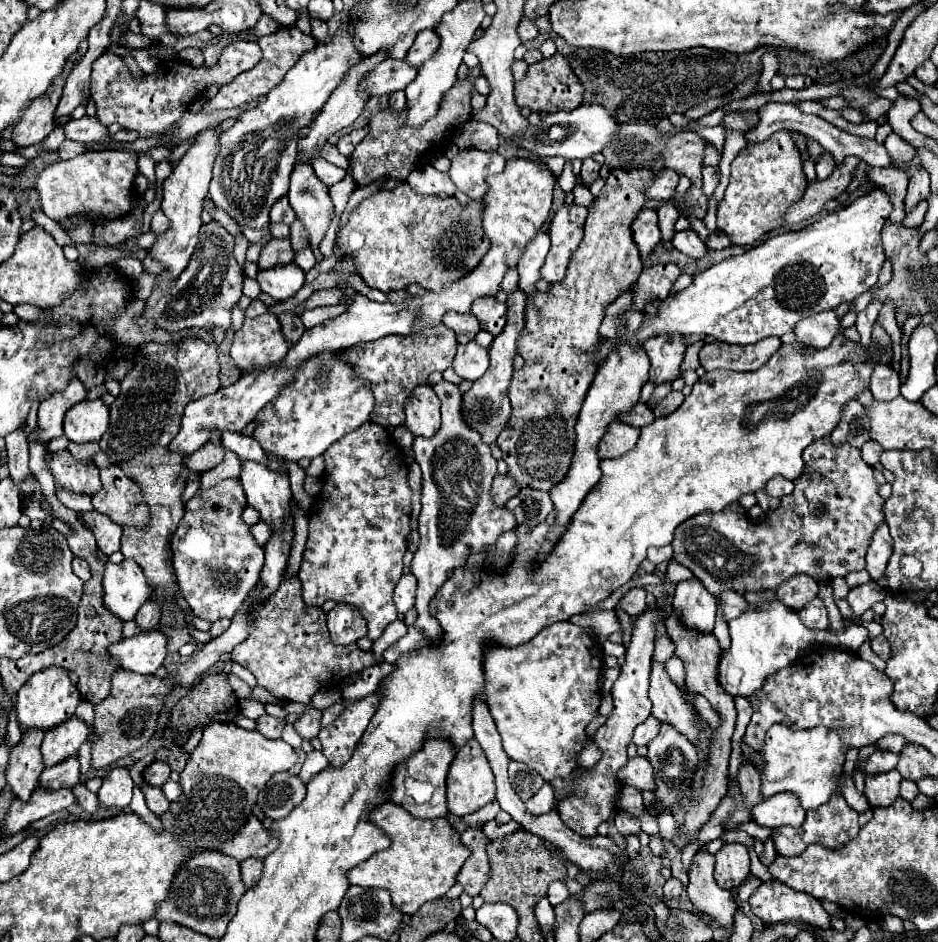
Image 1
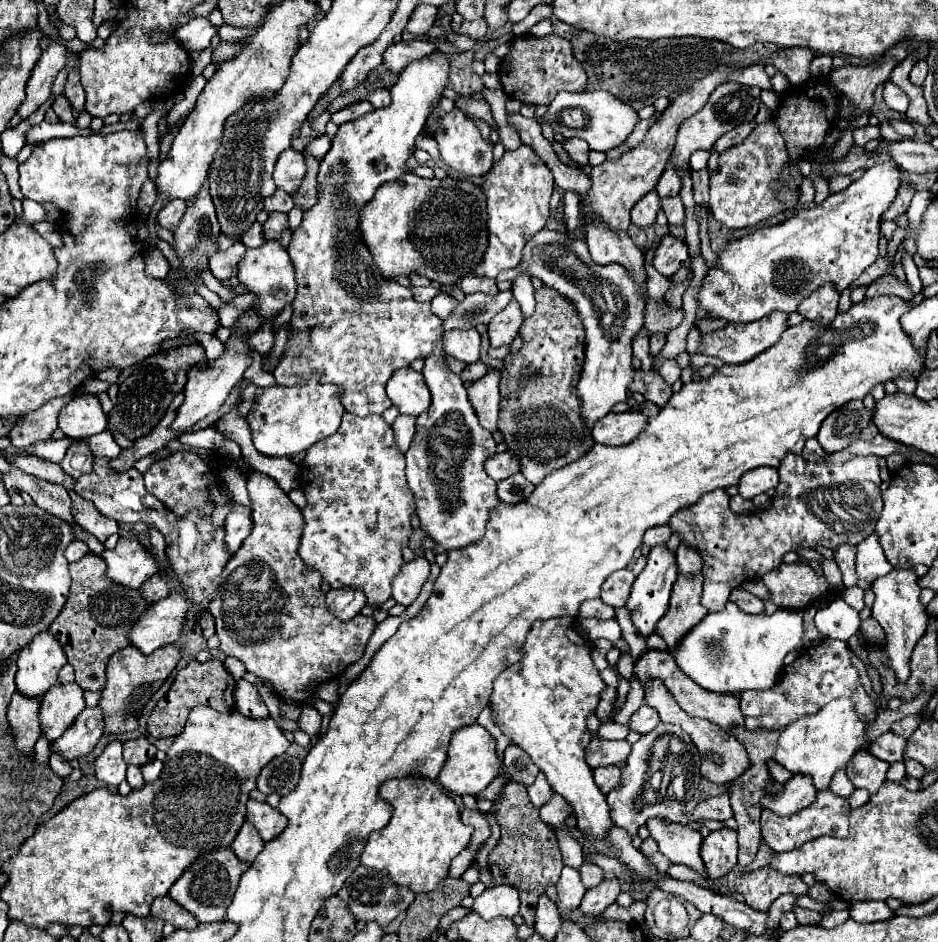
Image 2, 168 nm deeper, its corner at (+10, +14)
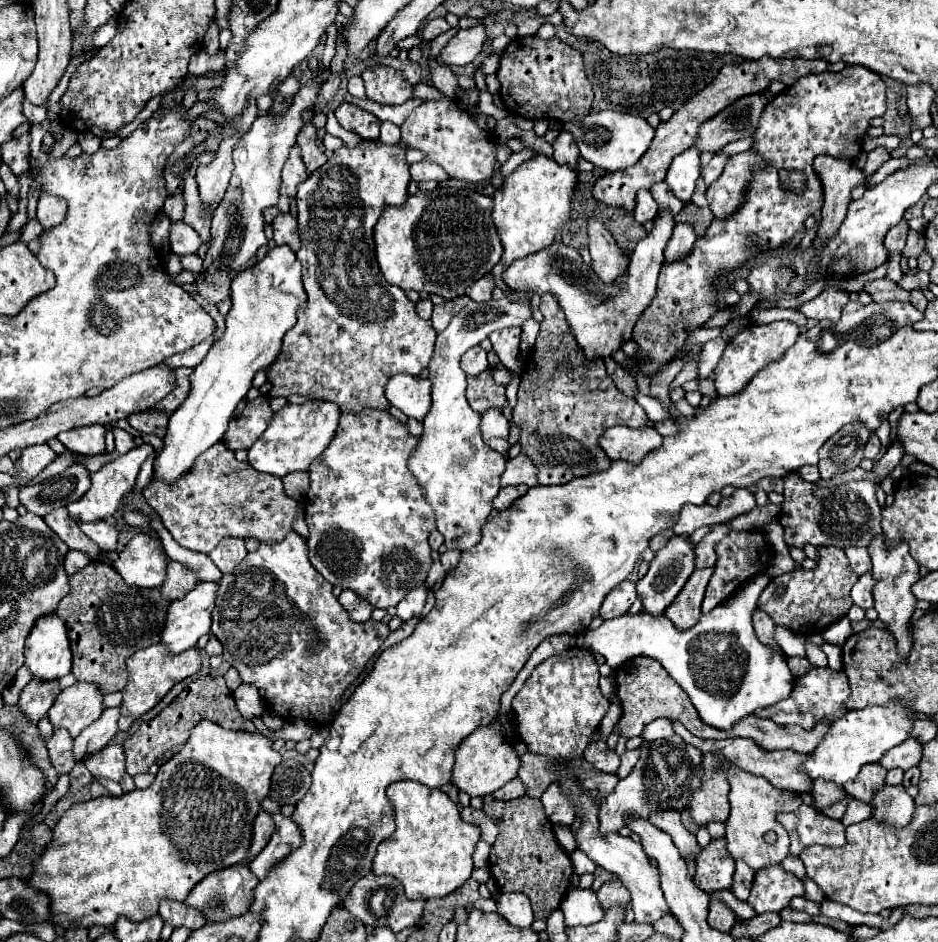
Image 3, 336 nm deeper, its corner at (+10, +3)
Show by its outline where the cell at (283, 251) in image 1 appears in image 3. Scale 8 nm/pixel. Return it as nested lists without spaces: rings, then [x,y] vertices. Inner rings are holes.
[[[290,213],[278,215],[272,221],[272,229],[274,229],[274,241],[276,241],[276,245],[290,245],[292,251],[300,249],[300,235],[298,235],[296,217],[292,217]]]

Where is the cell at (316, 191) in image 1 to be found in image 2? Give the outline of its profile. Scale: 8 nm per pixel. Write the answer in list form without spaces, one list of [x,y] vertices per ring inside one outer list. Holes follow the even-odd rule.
[[[288,148],[280,154],[276,168],[274,168],[274,182],[278,188],[294,196],[306,176],[306,158],[302,152]]]

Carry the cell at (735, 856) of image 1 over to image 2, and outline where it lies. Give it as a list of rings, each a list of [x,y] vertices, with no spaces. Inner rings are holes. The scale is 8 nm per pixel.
[[[722,828],[722,830],[710,832],[704,838],[700,854],[702,854],[702,860],[712,880],[726,876],[738,864],[736,862],[736,854],[738,854],[736,830]]]

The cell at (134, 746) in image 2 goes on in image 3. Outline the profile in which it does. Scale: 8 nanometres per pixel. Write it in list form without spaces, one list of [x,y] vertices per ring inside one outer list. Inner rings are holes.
[[[202,677],[196,679],[192,683],[188,683],[188,687],[166,707],[162,709],[154,719],[150,721],[142,721],[142,725],[138,727],[138,731],[134,735],[130,735],[124,741],[124,753],[126,753],[126,773],[128,775],[138,775],[138,773],[146,773],[148,767],[166,751],[170,751],[176,745],[184,745],[190,737],[190,731],[194,729],[194,725],[202,719],[208,719],[212,723],[218,723],[224,729],[240,729],[240,731],[256,731],[254,723],[248,719],[242,719],[242,715],[238,715],[236,703],[230,697],[230,691],[226,687],[226,681],[222,677]]]

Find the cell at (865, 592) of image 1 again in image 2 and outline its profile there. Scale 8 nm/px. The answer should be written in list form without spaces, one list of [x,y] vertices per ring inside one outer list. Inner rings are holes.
[[[840,546],[840,548],[836,550],[836,556],[834,556],[836,564],[838,564],[840,570],[842,570],[844,586],[846,586],[846,588],[858,584],[858,580],[856,580],[856,570],[854,570],[854,558],[856,558],[856,552],[854,552],[852,546]]]

